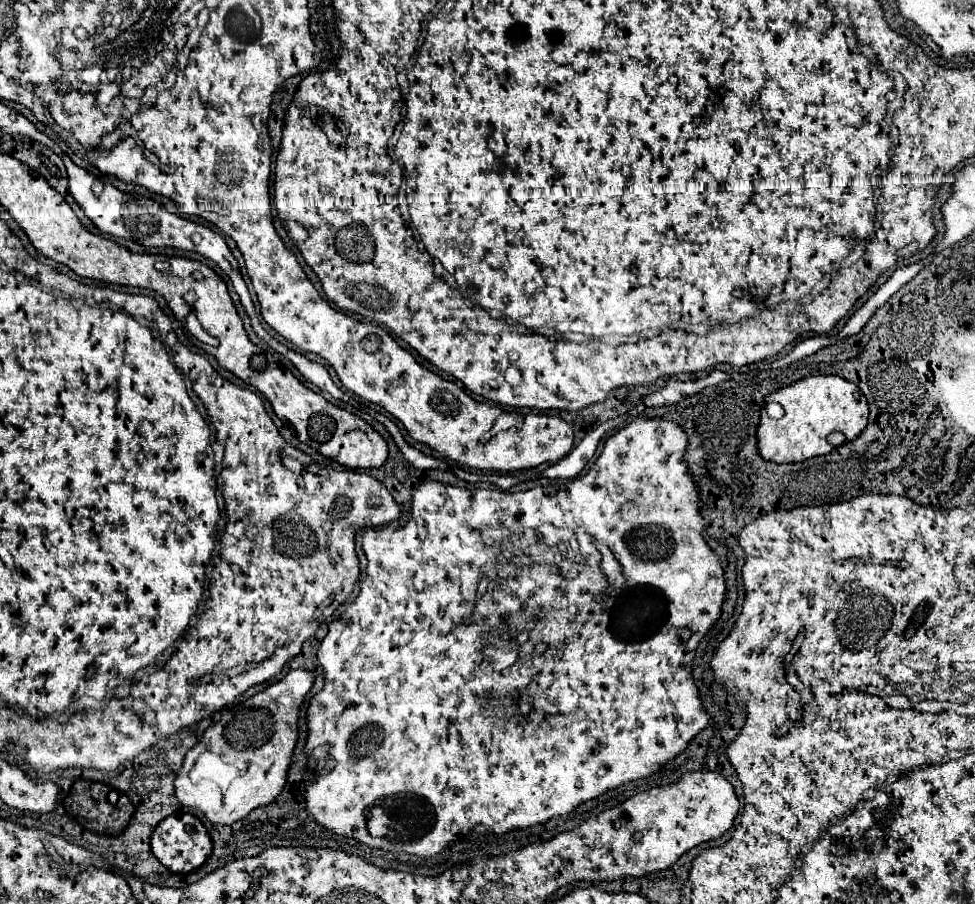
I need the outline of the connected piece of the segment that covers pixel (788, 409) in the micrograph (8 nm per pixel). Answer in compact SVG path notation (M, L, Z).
M834 374L802 378L770 394L766 402L778 402L784 408L784 416L780 420L762 416L756 432L760 456L770 462L804 462L814 456L824 456L832 450L828 434L842 432L848 440L854 440L868 422L868 402L864 394L856 384Z

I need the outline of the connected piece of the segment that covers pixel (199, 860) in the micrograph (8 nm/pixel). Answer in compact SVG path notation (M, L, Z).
M186 812L172 814L156 826L156 830L152 834L152 852L170 872L188 874L192 870L200 868L206 862L206 858L212 854L212 840L210 840L208 830L196 816L186 814Z

